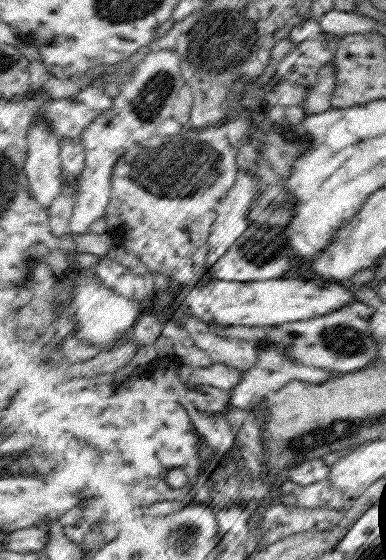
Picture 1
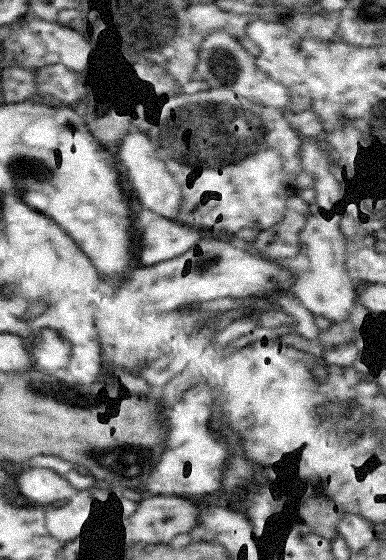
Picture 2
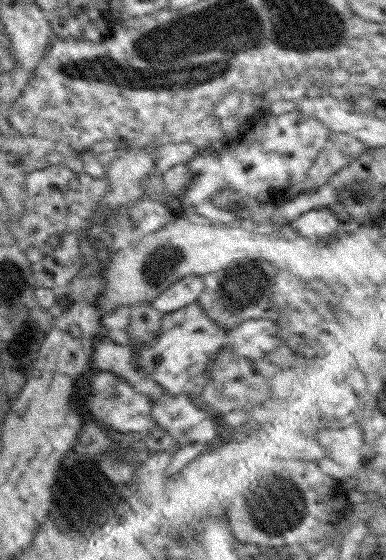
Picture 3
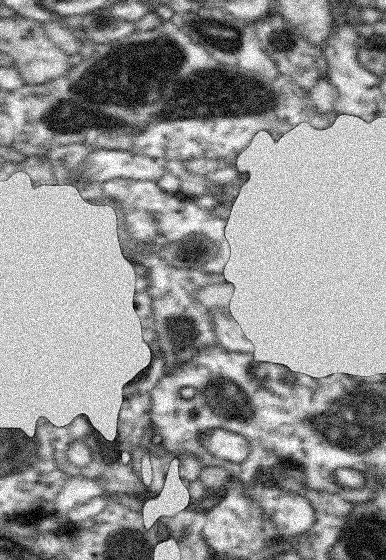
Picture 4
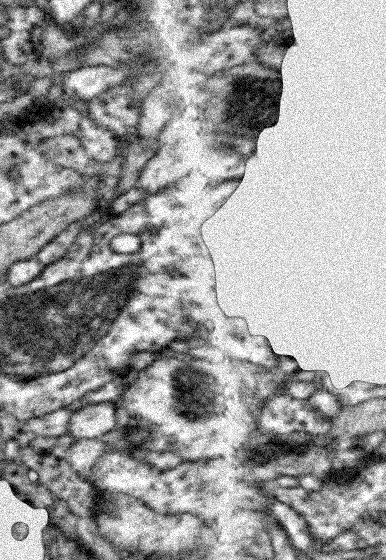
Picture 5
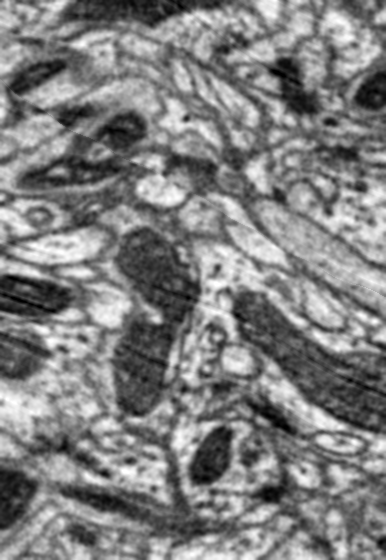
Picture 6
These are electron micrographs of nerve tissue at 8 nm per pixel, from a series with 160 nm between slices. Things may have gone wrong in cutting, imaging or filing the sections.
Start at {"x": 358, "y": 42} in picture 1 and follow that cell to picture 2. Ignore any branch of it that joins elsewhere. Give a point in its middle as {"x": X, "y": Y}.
{"x": 17, "y": 84}

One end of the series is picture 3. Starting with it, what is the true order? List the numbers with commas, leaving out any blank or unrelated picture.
3, 4, 6, 5, 1, 2

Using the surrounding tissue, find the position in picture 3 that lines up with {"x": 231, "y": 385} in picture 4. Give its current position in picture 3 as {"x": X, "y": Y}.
{"x": 195, "y": 327}

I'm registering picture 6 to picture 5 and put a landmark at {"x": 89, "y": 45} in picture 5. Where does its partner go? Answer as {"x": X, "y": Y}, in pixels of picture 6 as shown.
{"x": 267, "y": 85}

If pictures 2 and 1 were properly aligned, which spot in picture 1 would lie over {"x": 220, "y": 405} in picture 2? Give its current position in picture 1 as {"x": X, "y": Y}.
{"x": 187, "y": 432}

